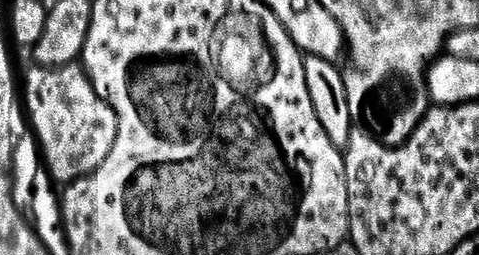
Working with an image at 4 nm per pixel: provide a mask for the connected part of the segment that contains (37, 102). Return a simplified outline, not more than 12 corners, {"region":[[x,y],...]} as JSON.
{"region":[[78,62],[32,66],[21,99],[56,184],[92,175],[117,113]]}

